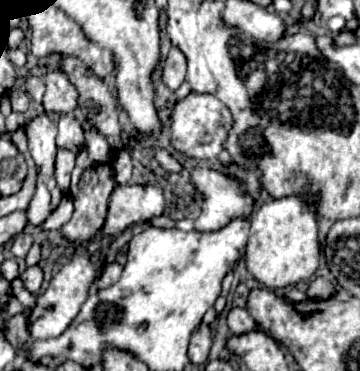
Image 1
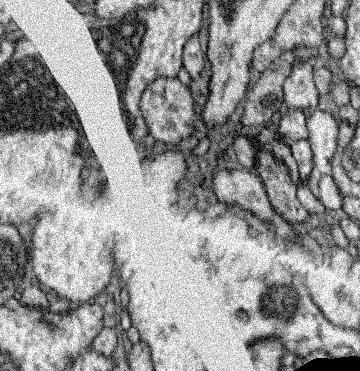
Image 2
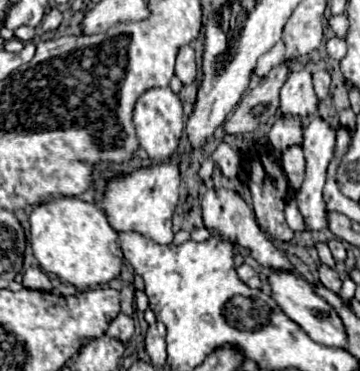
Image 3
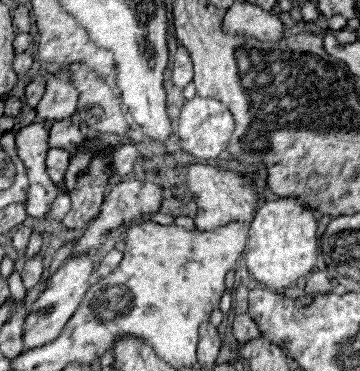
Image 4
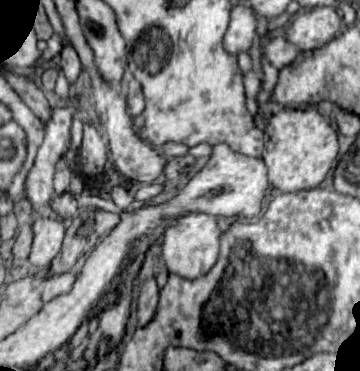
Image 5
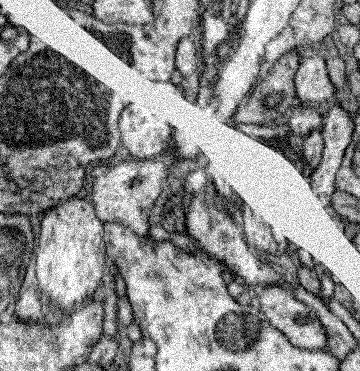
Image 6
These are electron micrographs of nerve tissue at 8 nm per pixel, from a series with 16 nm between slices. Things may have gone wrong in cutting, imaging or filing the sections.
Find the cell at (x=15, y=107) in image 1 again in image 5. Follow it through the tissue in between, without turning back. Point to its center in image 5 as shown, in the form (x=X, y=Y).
(x=7, y=227)

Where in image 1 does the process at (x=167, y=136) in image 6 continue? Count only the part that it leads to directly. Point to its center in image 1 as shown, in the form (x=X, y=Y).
(x=199, y=123)

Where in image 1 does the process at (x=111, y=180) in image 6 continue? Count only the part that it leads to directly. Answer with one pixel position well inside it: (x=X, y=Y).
(x=224, y=201)

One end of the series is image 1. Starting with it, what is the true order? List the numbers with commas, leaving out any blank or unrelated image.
1, 2, 4, 3, 6, 5

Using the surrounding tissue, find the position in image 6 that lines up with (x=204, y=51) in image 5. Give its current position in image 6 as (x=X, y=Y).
(x=175, y=336)

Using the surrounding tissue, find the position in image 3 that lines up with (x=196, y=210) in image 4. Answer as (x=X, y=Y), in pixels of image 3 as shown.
(x=172, y=223)

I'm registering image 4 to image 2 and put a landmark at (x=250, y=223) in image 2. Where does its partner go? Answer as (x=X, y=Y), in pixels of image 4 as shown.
(x=125, y=231)

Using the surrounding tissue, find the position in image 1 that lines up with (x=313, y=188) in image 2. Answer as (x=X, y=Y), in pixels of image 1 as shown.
(x=56, y=200)

